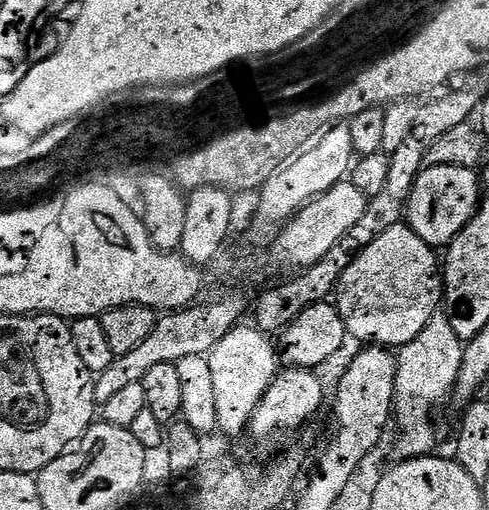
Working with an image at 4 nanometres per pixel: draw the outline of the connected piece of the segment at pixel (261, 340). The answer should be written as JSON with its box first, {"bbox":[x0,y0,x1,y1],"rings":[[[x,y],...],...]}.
{"bbox":[207,323,279,435],"rings":[[[240,323],[232,328],[207,355],[215,395],[216,428],[220,432],[223,431],[227,435],[237,435],[242,430],[244,432],[250,424],[256,407],[259,406],[261,399],[264,397],[265,391],[275,380],[275,374],[279,371],[279,366],[275,363],[275,357],[277,361],[277,353],[276,350],[274,353],[270,341],[272,340],[266,334],[260,332],[259,329],[247,323]]]}

